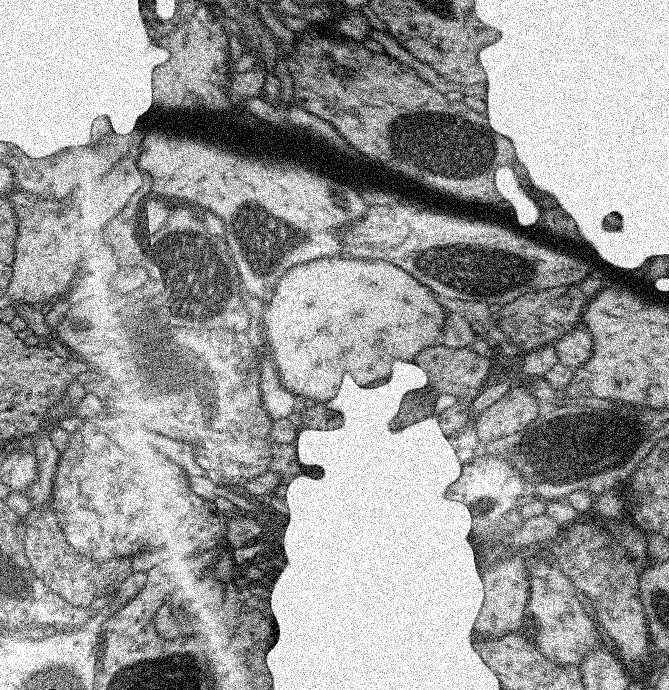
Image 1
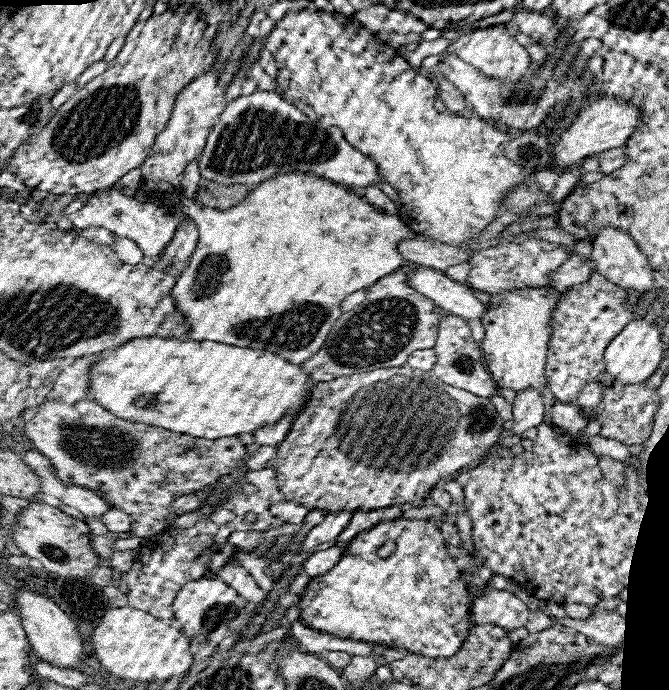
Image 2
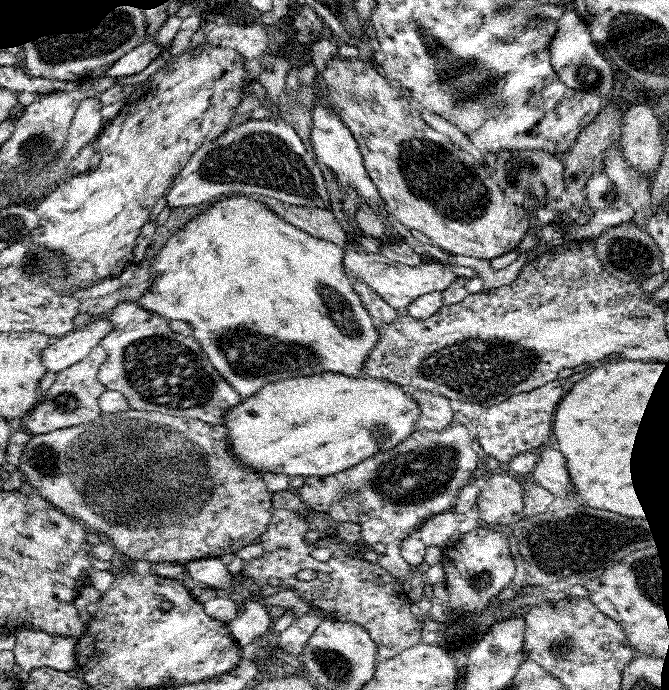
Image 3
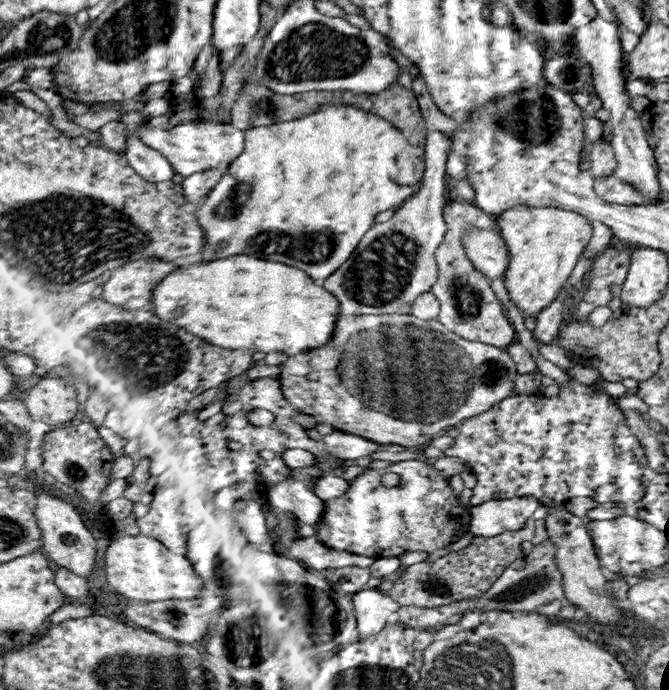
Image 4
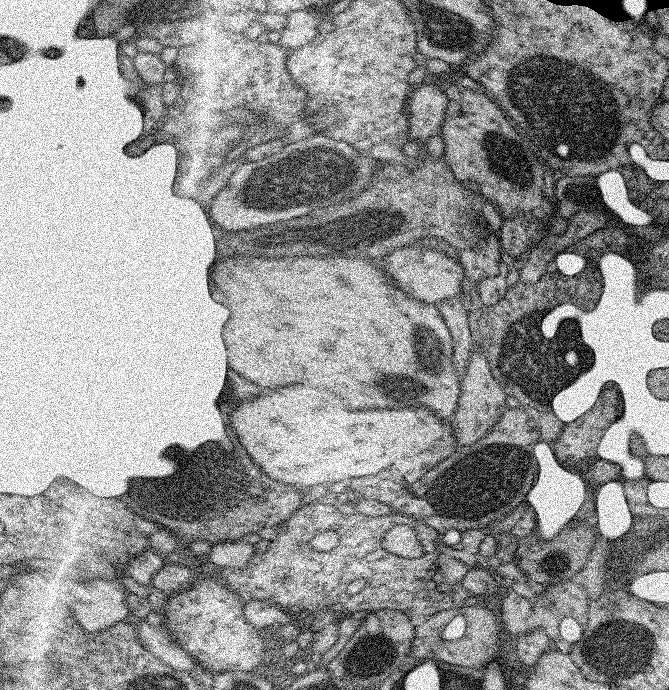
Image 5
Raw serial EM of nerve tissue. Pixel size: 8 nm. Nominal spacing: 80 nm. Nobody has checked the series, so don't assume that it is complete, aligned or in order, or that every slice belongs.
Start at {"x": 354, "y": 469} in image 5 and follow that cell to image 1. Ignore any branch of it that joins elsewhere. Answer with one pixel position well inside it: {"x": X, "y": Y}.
{"x": 333, "y": 328}

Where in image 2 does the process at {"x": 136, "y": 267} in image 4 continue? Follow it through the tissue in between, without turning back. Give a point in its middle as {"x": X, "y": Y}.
{"x": 69, "y": 385}

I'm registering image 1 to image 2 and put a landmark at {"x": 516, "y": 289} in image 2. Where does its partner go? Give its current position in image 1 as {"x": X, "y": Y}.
{"x": 34, "y": 186}

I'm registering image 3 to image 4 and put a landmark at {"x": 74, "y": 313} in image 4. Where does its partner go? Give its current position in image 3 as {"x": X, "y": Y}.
{"x": 469, "y": 425}

